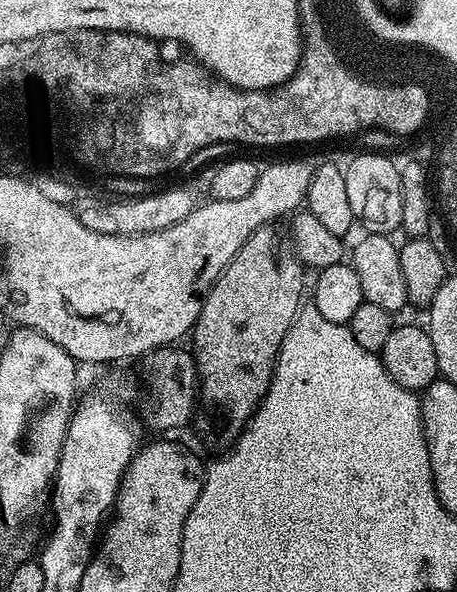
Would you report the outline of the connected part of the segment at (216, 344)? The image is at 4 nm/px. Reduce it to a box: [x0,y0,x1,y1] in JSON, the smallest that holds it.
[191,225,306,445]

